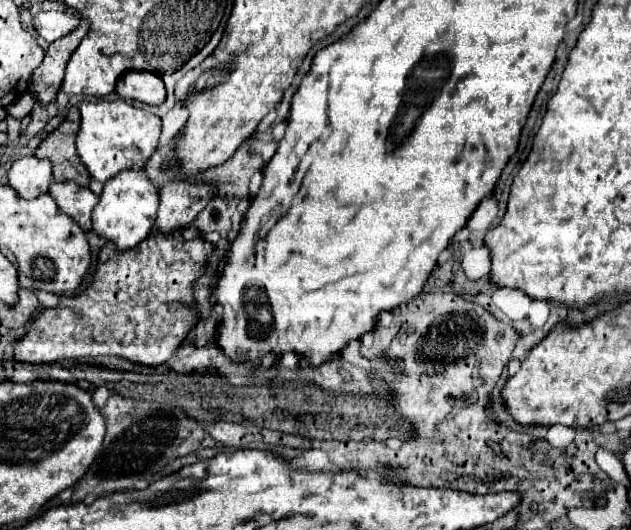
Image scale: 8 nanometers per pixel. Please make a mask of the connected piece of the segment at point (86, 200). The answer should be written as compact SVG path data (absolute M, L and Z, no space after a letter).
M50 183L48 193L66 215L70 215L84 231L90 231L90 213L98 203L98 197L88 187L74 183Z

